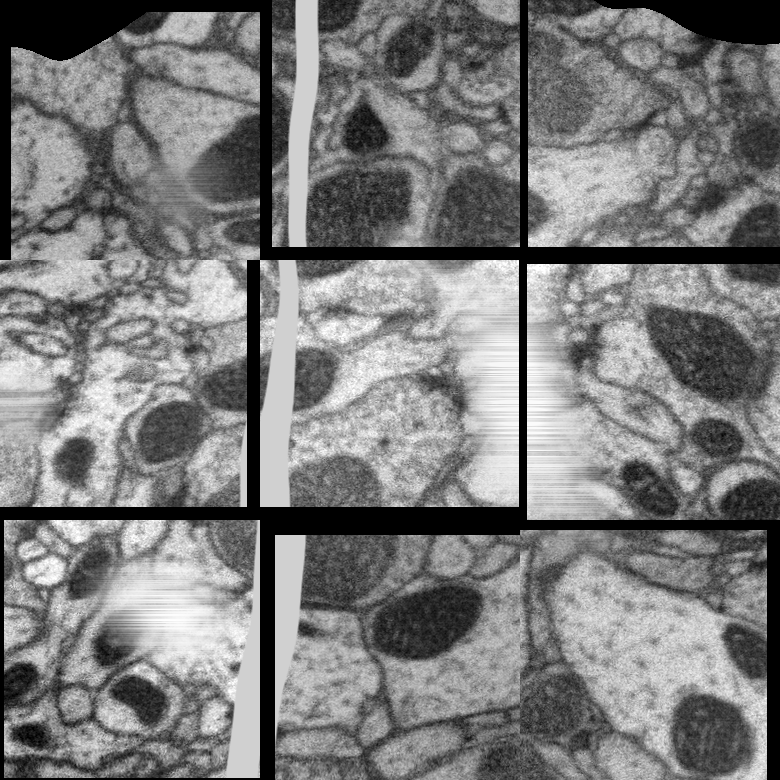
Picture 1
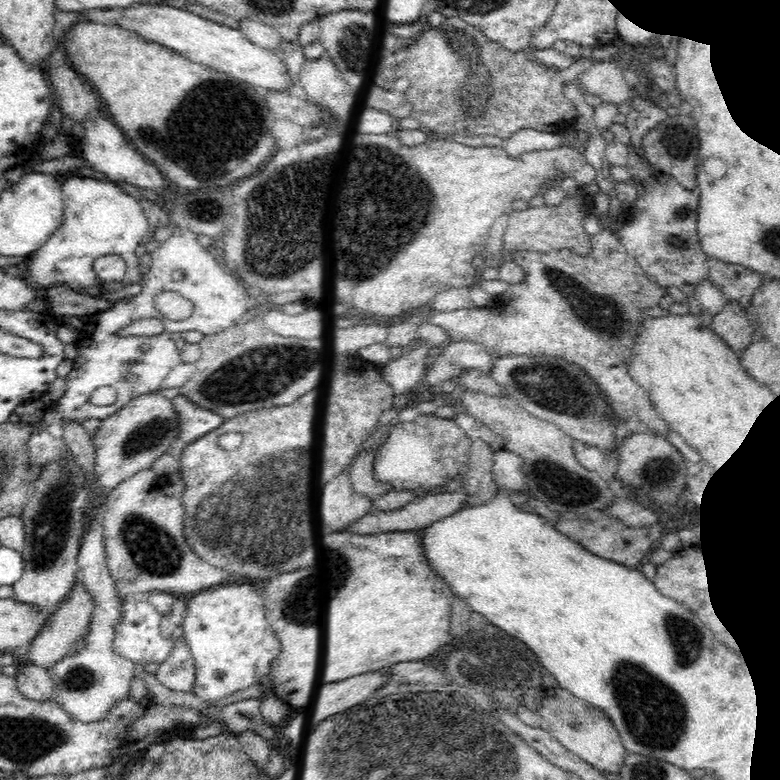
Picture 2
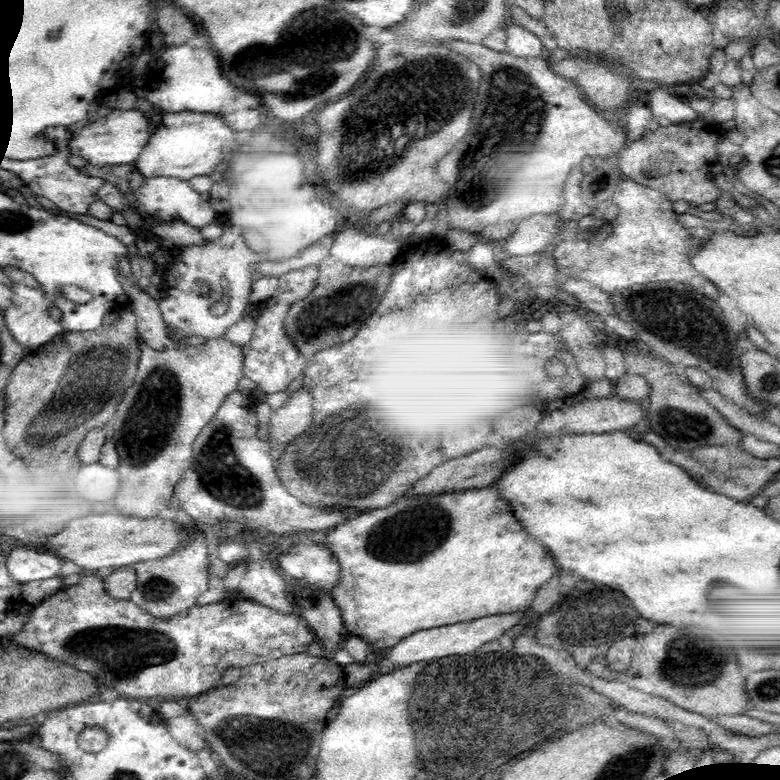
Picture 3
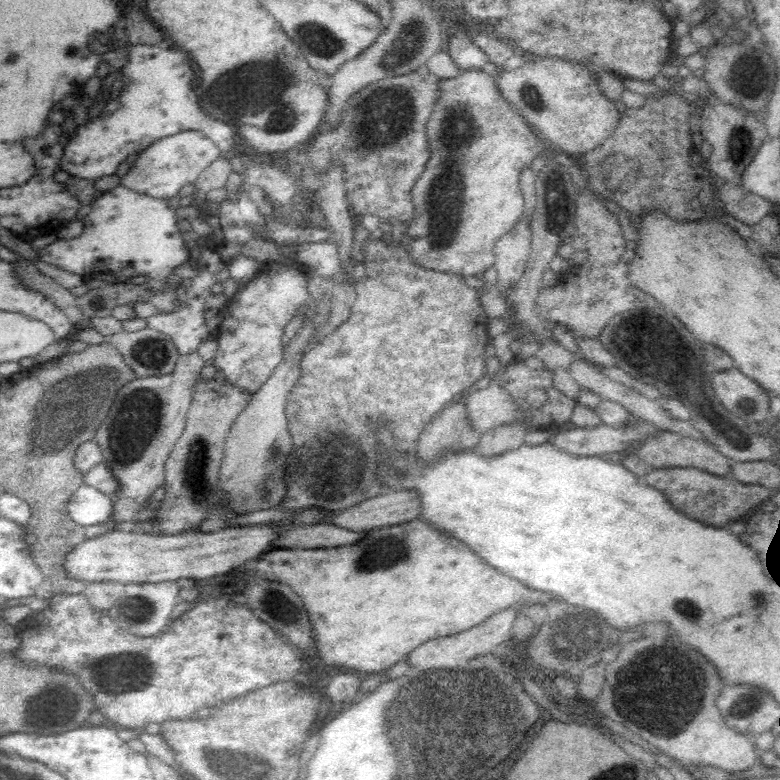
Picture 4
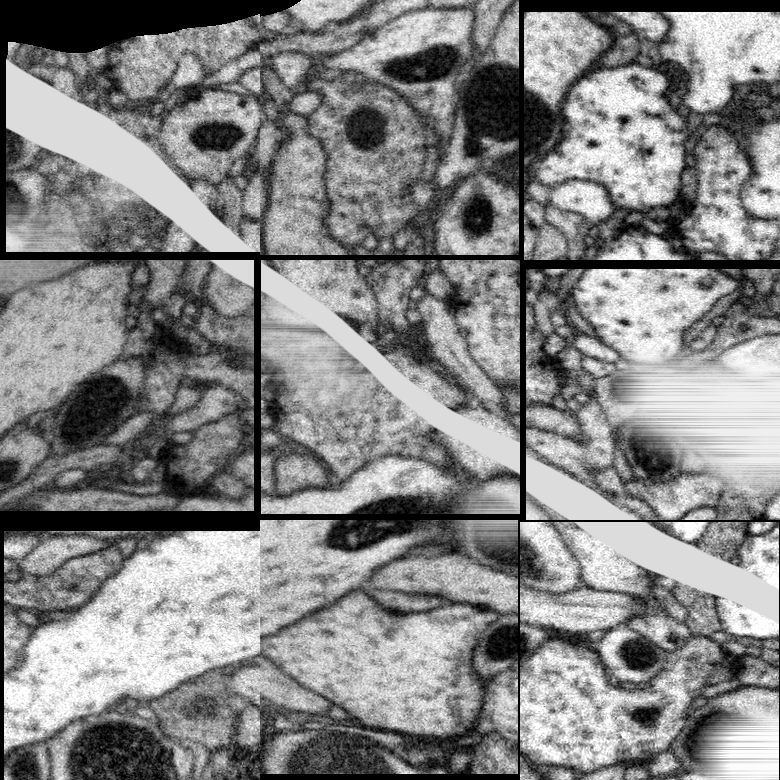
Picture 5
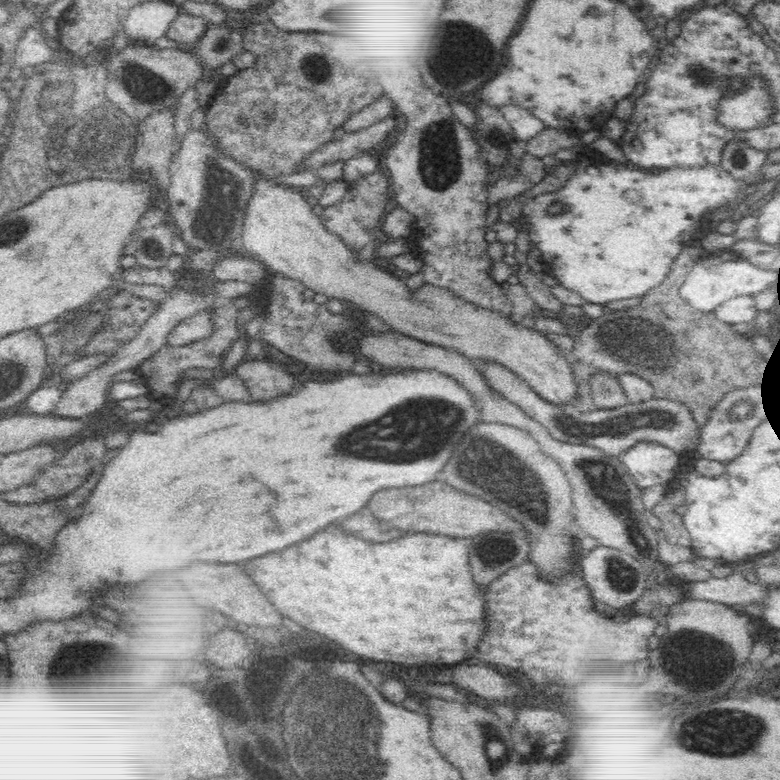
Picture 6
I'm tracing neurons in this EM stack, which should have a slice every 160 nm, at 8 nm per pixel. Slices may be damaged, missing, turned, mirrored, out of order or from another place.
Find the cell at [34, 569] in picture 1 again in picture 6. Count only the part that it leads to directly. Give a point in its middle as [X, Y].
[650, 465]

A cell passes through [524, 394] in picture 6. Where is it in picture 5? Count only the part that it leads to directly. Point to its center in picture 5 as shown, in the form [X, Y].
[670, 501]

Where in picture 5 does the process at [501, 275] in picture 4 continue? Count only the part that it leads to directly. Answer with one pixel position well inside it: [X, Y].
[230, 293]

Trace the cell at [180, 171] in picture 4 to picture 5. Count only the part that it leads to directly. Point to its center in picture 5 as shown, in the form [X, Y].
[592, 201]

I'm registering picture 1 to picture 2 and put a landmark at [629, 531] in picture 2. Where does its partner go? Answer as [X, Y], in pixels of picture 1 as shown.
[708, 554]

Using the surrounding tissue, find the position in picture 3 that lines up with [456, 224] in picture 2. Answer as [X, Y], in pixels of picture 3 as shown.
[573, 161]

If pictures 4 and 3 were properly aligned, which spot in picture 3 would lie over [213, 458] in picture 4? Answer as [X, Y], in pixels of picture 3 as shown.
[236, 446]

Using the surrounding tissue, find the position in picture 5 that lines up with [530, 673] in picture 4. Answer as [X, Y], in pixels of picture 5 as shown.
[248, 749]

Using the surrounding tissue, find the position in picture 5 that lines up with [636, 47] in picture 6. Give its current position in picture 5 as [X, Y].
[680, 118]

